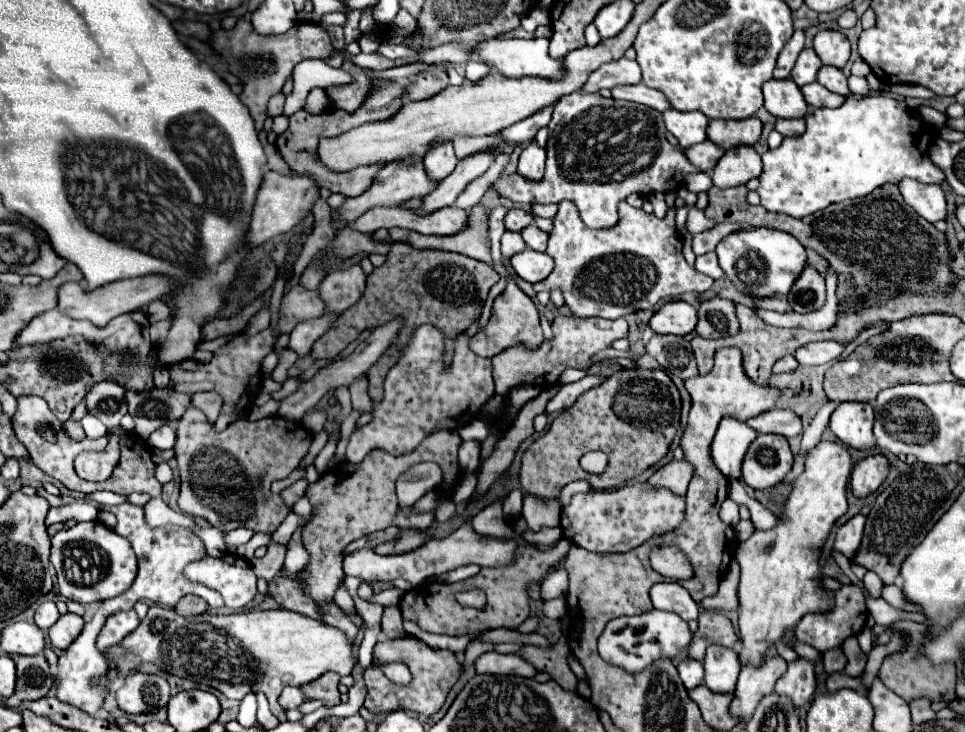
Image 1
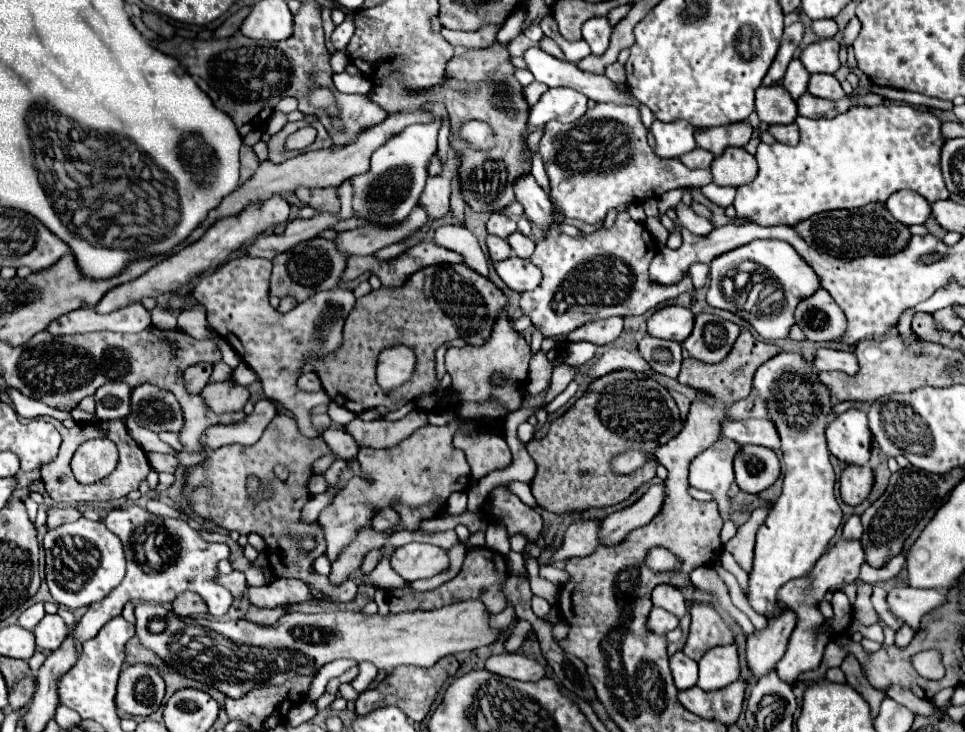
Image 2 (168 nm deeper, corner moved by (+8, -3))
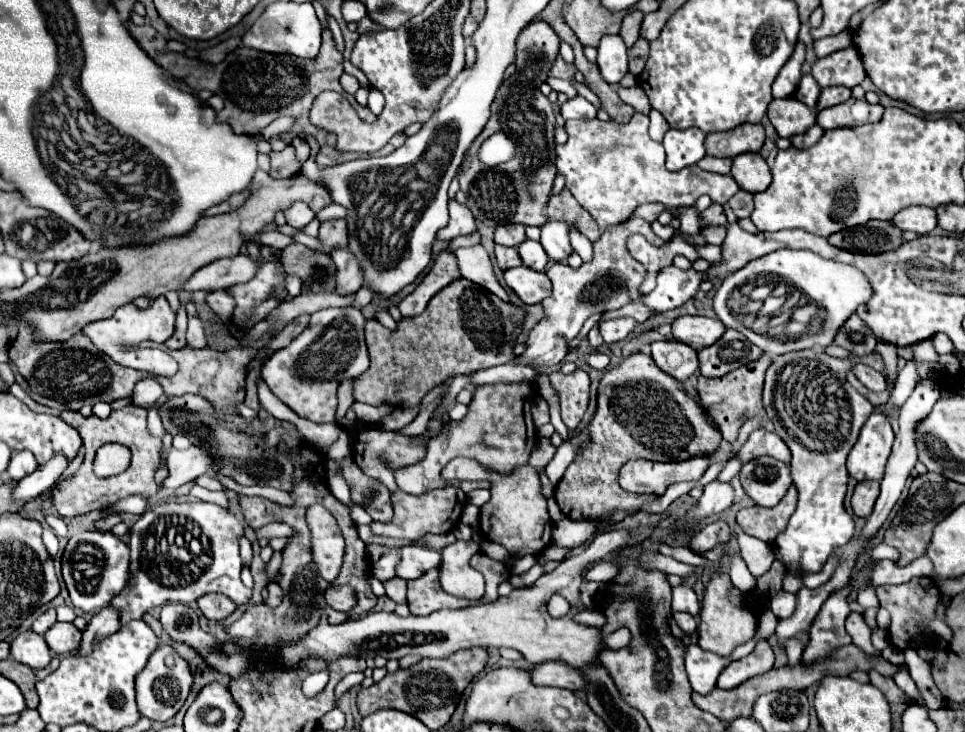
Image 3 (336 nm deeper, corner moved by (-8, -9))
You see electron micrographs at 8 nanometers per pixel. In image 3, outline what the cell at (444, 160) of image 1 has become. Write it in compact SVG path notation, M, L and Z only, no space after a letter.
M450 200L448 210L450 210L450 222L448 222L448 226L444 226L438 232L438 240L452 240L452 238L456 238L460 234L470 234L470 232L476 230L474 216L468 210L468 206L464 206L464 204L456 202L456 200Z

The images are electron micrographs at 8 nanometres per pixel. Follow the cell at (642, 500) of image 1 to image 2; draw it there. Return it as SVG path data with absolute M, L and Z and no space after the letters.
M576 518L576 522L568 526L564 542L554 552L550 562L560 562L560 560L574 558L574 556L588 556L588 554L592 554L596 550L596 546L600 546L598 530L600 530L600 522L598 520Z

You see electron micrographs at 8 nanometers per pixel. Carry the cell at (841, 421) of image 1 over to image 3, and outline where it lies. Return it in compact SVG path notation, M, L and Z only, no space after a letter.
M872 412L848 454L850 476L856 480L882 480L892 442L894 432L888 418L880 412Z

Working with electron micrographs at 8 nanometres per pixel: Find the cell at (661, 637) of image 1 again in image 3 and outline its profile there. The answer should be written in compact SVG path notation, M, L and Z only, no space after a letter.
M674 612L672 618L674 618L676 624L684 630L684 634L690 636L690 634L696 630L696 618L694 618L694 616L690 616L690 614L686 614L686 612Z

